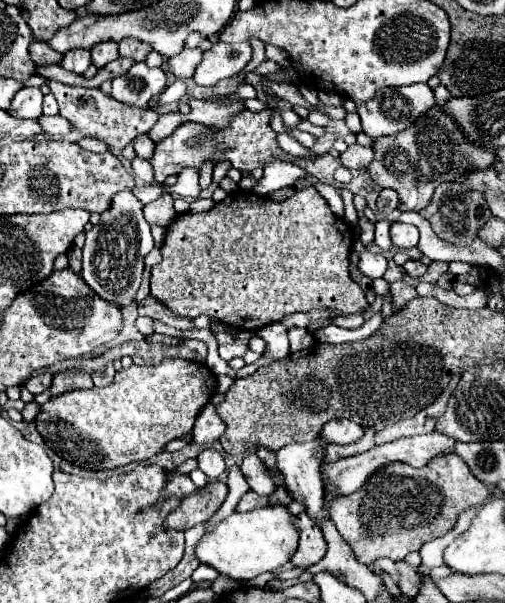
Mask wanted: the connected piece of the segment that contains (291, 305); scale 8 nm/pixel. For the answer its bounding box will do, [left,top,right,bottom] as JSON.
[151,187,369,331]

